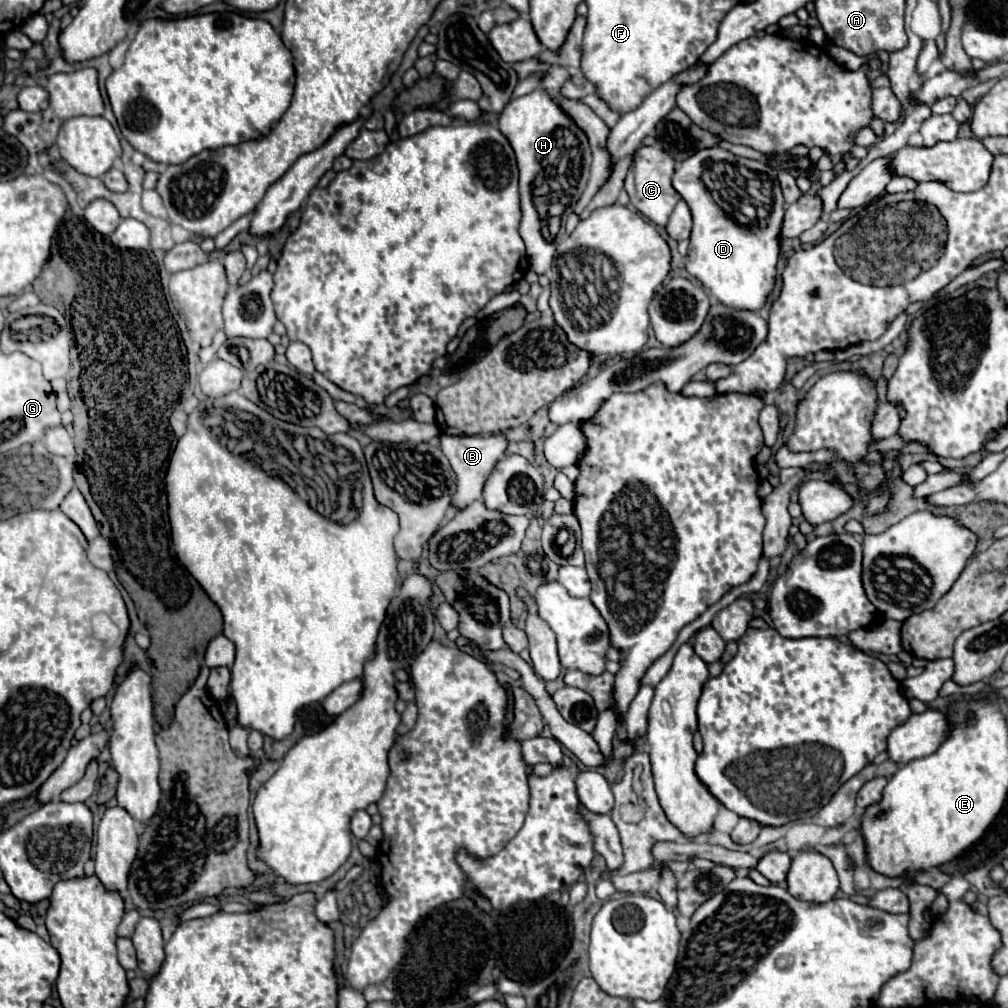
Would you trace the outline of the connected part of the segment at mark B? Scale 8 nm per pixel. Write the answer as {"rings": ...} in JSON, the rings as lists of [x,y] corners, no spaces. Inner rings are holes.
{"rings":[[[442,434],[440,436],[440,448],[446,454],[446,458],[450,460],[456,476],[458,476],[458,490],[454,494],[452,504],[456,508],[466,508],[470,502],[482,498],[482,486],[486,484],[486,478],[490,478],[490,470],[494,470],[494,466],[498,464],[498,458],[502,458],[506,454],[508,448],[508,440],[506,434],[492,434],[492,436],[448,436]]]}

